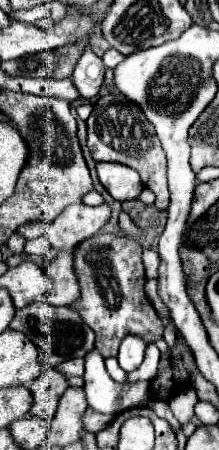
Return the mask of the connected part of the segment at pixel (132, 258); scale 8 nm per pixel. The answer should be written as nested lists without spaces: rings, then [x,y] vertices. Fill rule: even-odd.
[[[100,234],[80,242],[74,250],[74,272],[80,282],[80,298],[72,302],[72,310],[94,330],[96,348],[104,358],[118,354],[118,346],[126,334],[140,334],[146,342],[162,336],[162,322],[154,306],[144,294],[142,246],[122,234]]]

